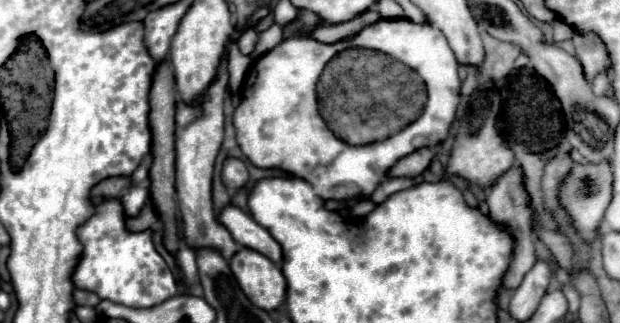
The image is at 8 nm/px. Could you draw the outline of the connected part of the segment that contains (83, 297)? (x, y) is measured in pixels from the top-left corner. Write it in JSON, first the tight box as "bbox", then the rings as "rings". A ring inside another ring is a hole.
{"bbox":[72,290,100,306],"rings":[[[74,290],[72,292],[72,302],[74,306],[96,306],[100,302],[100,298],[92,292],[84,292],[84,290]]]}

